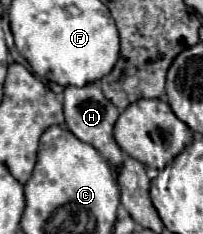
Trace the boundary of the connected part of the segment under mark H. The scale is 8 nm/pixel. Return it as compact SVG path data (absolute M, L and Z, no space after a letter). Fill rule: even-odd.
M89 83L85 87L65 87L63 91L63 107L65 107L65 123L67 129L79 137L85 143L91 143L105 159L109 165L119 167L123 165L123 151L119 149L115 137L113 137L113 125L119 117L119 111L115 109L115 105L111 105L111 101L107 101L101 93L99 87L95 87L97 83Z

